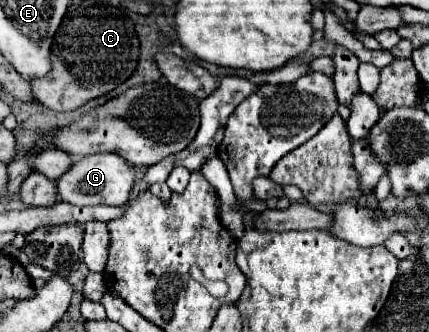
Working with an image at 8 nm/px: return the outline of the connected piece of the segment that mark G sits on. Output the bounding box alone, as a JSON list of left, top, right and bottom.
[57,153,135,205]

